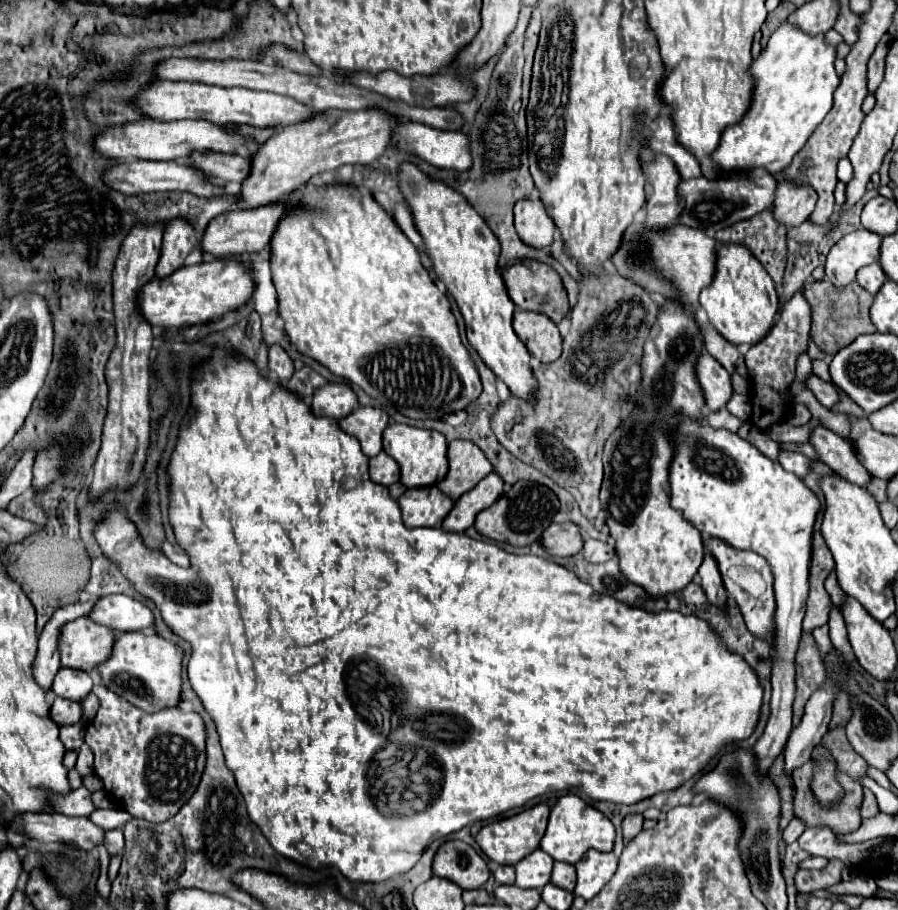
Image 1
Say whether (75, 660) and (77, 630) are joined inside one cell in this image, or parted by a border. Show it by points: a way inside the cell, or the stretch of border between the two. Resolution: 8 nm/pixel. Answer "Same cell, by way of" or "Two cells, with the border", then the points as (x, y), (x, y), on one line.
Same cell, by way of (82, 645)

